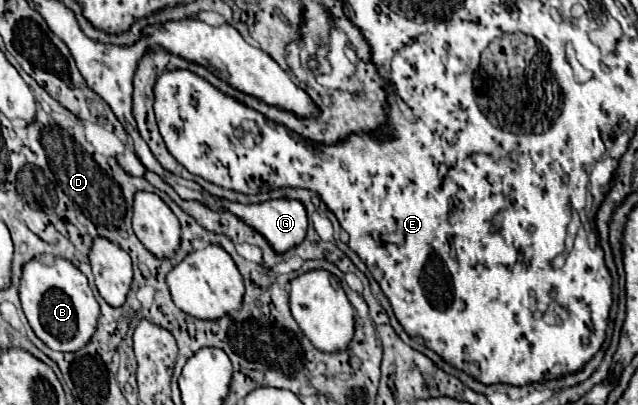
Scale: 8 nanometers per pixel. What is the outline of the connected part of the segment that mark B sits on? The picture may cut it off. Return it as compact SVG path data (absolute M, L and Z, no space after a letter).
M38 259L28 261L22 273L20 301L36 337L54 351L74 353L82 349L96 331L100 307L88 287L88 279L70 261L58 259L56 267L44 267Z

